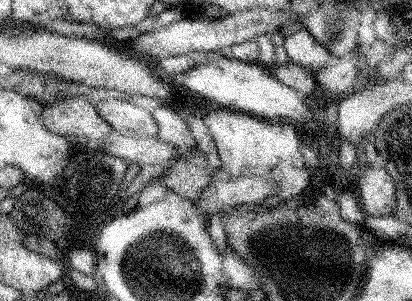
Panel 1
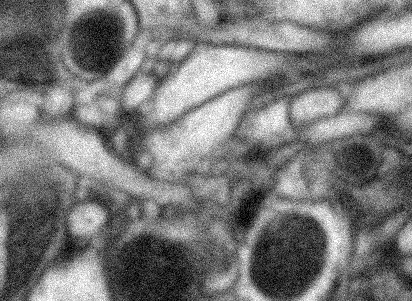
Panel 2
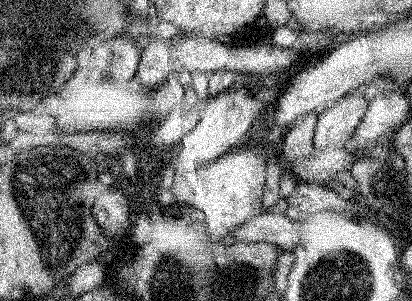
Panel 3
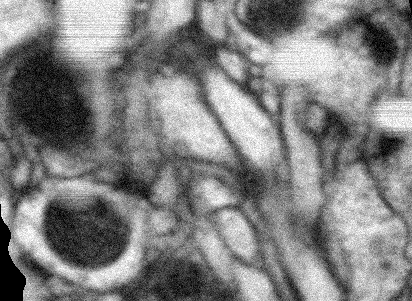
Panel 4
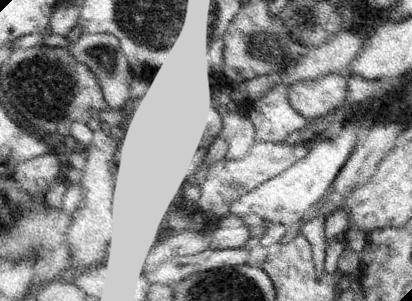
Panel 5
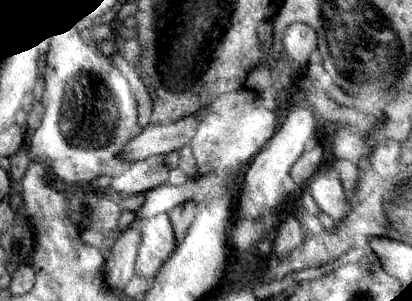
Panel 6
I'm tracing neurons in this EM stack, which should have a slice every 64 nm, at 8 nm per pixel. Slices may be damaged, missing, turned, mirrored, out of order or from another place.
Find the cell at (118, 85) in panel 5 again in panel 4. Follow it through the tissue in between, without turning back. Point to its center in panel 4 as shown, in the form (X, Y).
(60, 164)

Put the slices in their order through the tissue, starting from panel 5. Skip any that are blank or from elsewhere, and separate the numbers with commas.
5, 2, 4, 1, 3, 6

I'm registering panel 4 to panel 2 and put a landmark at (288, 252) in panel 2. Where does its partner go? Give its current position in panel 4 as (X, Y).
(92, 227)

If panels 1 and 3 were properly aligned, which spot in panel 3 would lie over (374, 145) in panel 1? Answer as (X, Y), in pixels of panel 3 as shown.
(98, 173)

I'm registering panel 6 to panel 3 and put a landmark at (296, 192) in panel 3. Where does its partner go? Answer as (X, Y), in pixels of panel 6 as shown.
(165, 174)

